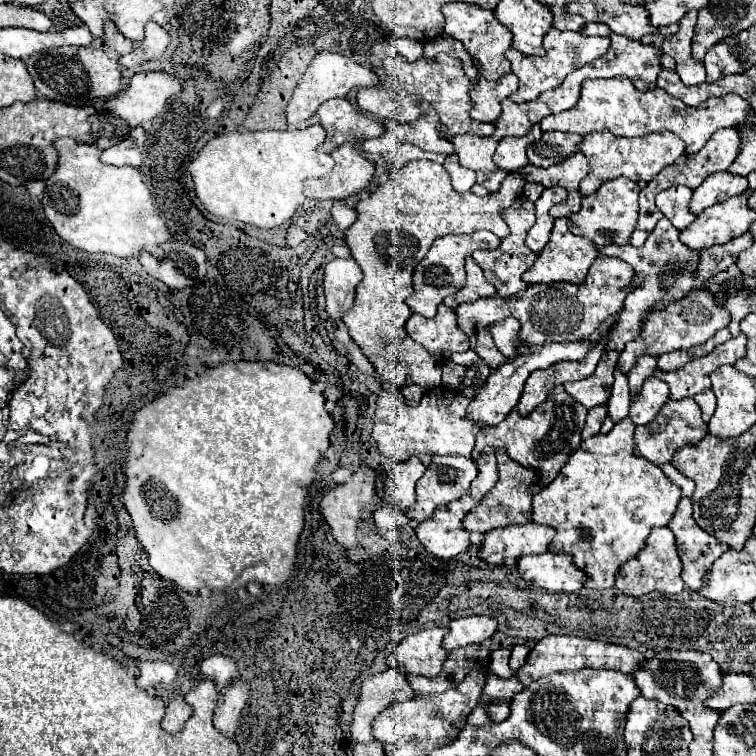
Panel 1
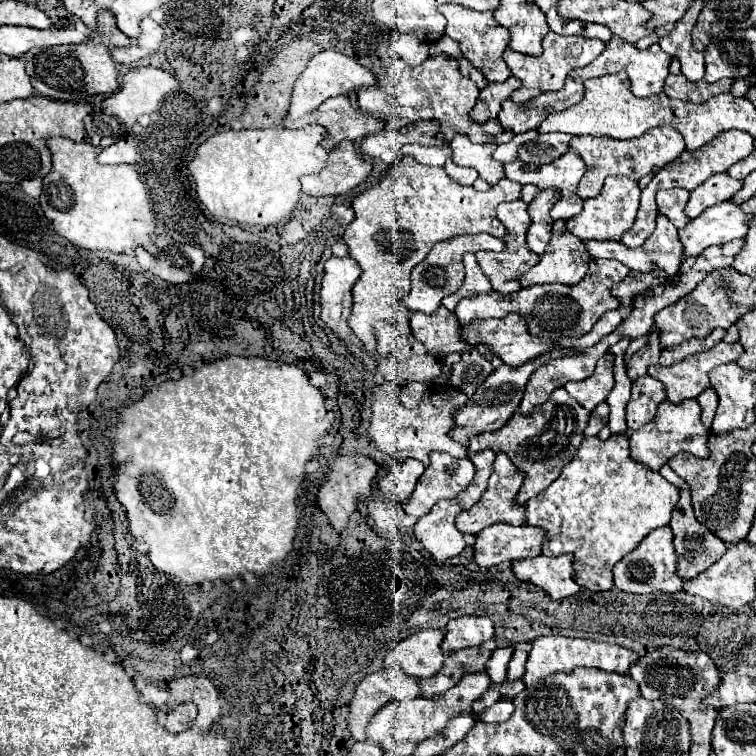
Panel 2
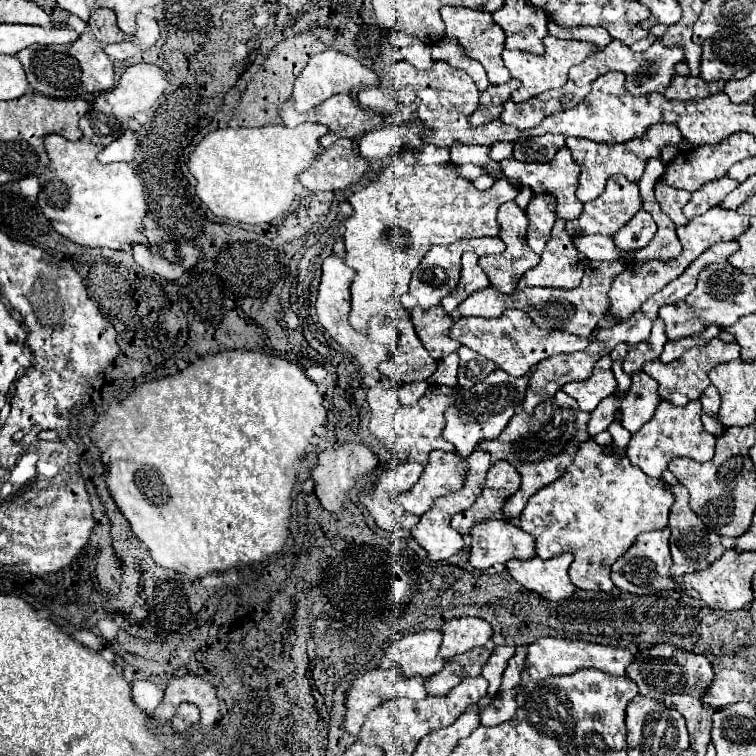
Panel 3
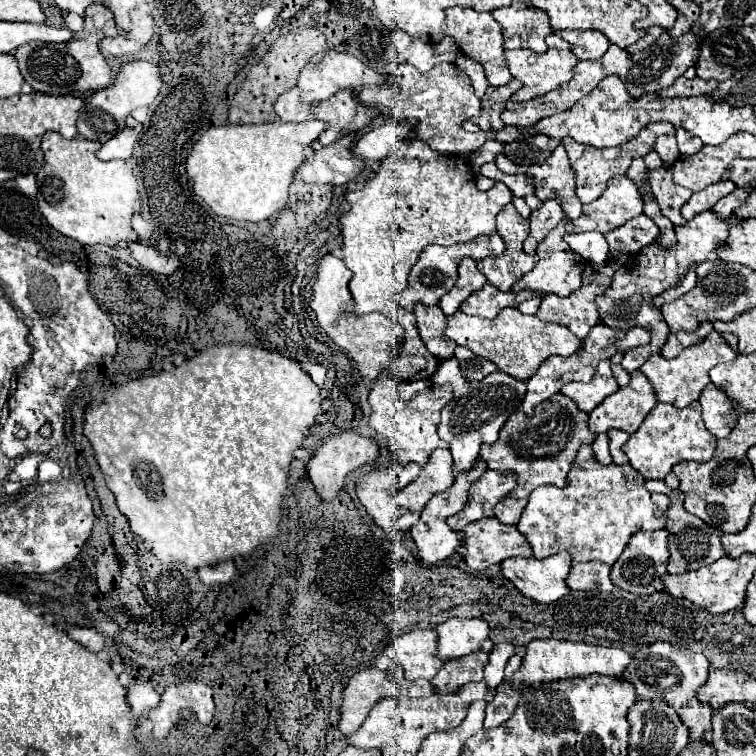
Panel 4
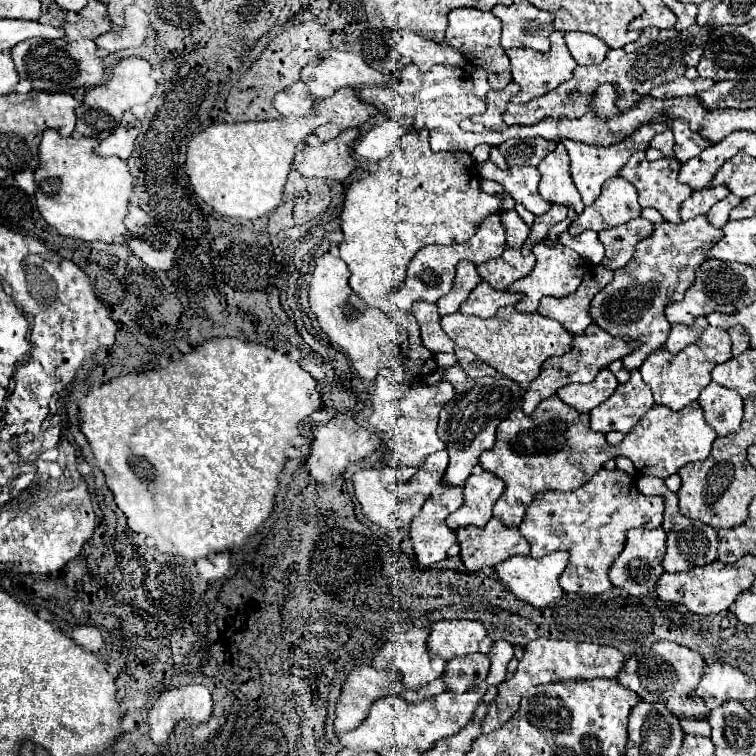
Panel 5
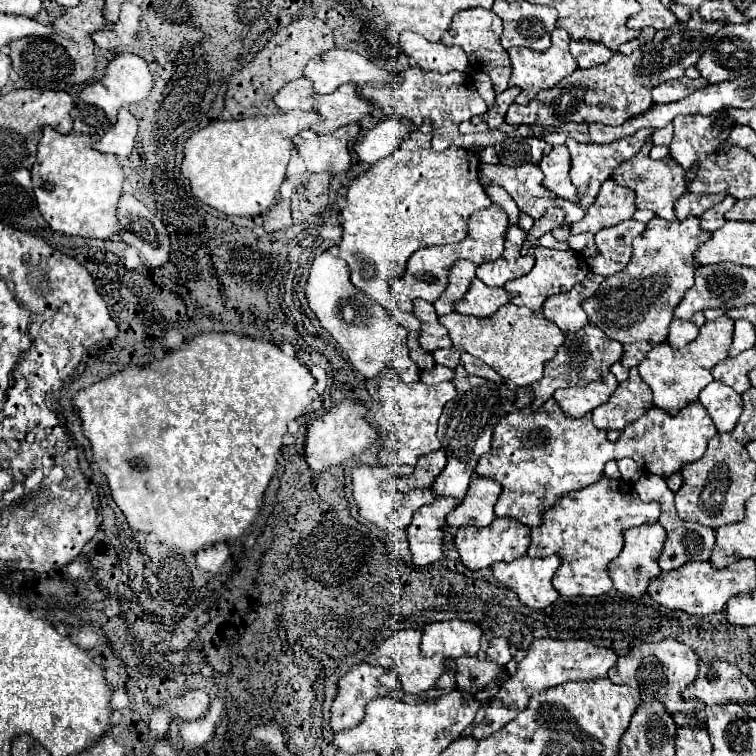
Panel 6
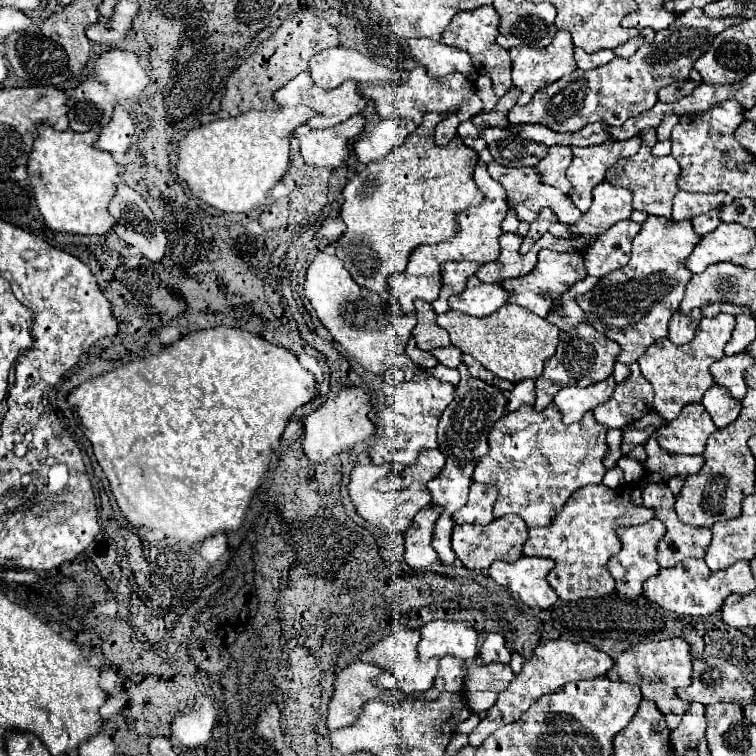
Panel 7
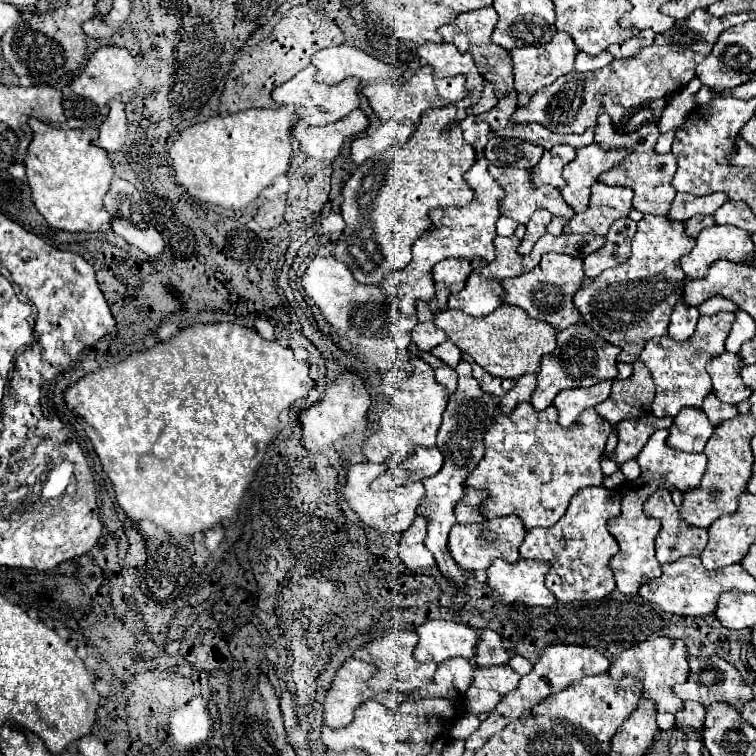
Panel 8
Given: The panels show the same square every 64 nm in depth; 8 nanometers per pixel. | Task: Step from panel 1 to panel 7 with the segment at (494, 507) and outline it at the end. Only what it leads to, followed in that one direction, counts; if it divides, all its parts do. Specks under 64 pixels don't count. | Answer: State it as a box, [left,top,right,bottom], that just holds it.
[452,482,498,526]

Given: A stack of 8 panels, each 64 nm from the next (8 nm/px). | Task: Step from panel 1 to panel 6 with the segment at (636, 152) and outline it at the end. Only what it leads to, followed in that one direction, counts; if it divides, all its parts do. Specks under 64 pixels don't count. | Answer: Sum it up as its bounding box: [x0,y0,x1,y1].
[566,128,656,210]

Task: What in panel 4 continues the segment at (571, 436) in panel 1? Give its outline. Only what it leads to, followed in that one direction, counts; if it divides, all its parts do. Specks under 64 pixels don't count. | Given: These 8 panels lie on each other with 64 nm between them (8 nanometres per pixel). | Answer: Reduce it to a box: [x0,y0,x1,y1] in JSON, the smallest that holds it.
[480,392,596,526]

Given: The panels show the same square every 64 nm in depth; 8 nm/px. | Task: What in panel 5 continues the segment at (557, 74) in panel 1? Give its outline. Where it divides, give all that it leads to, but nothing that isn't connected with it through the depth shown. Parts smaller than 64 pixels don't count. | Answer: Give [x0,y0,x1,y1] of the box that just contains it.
[506,32,576,104]

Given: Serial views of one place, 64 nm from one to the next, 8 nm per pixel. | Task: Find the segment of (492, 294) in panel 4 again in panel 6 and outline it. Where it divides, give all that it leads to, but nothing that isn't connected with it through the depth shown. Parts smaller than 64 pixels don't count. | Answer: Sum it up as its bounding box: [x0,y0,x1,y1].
[456,280,510,318]

